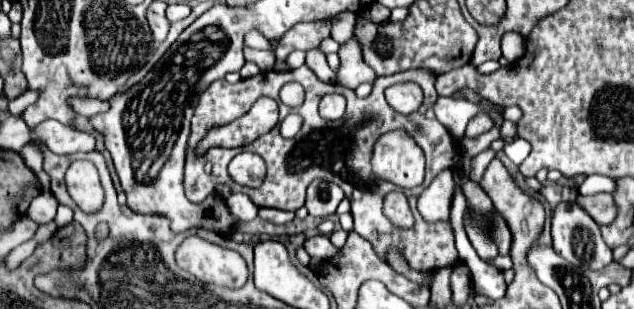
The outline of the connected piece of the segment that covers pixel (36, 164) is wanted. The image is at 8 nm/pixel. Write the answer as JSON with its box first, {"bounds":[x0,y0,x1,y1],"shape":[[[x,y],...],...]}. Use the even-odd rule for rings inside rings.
{"bounds":[19,142,43,174],"shape":[[[27,142],[27,144],[19,150],[19,154],[23,156],[25,164],[27,164],[35,174],[39,174],[39,172],[43,170],[43,152],[41,152],[39,144]]]}

